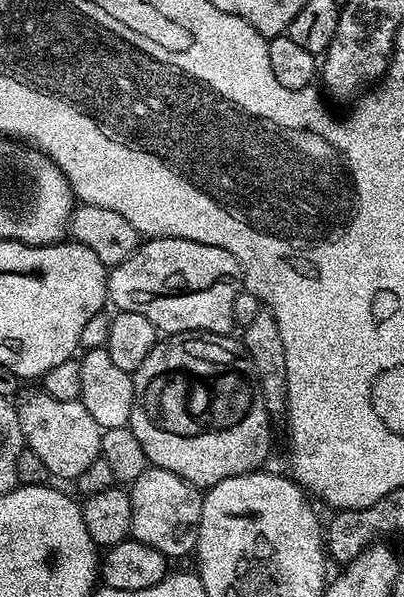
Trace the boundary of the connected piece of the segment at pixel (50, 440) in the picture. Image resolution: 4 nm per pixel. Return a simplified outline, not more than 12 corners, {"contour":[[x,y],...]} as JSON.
{"contour":[[36,390],[18,402],[26,446],[53,479],[100,457],[83,402]]}

